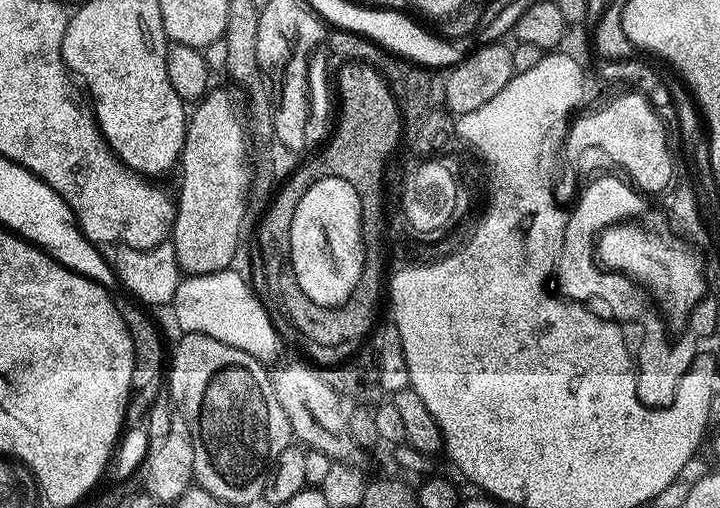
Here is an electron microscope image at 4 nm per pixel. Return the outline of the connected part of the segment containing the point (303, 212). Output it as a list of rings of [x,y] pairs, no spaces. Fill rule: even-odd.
[[[322,178],[321,181],[311,184],[302,194],[298,206],[292,210],[290,254],[292,269],[298,278],[298,286],[302,286],[302,294],[306,294],[310,302],[318,306],[335,308],[343,306],[352,297],[352,291],[355,290],[360,282],[360,276],[364,273],[364,242],[358,190],[354,190],[350,182],[342,178]]]

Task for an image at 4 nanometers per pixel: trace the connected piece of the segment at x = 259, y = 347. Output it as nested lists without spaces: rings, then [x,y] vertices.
[[[236,270],[211,272],[205,276],[189,275],[181,279],[171,300],[170,310],[176,315],[176,324],[181,328],[179,330],[181,333],[201,332],[218,342],[226,342],[226,346],[234,346],[246,354],[255,356],[261,362],[267,361],[267,356],[280,348],[280,336],[276,333],[267,310],[260,305],[259,298],[248,289],[247,282],[236,273]]]

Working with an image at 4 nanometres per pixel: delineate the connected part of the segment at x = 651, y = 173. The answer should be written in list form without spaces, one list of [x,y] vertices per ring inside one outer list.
[[[638,92],[614,99],[606,106],[580,117],[569,125],[564,144],[567,159],[582,155],[587,148],[601,148],[616,164],[630,170],[629,179],[645,195],[666,192],[671,182],[671,156],[666,148],[667,128],[649,99]]]

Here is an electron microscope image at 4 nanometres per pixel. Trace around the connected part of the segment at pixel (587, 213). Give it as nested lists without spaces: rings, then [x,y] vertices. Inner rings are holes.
[[[600,176],[581,191],[579,198],[573,203],[574,208],[569,211],[566,224],[566,234],[563,235],[563,244],[560,247],[559,258],[554,265],[554,280],[558,282],[557,291],[573,303],[588,304],[598,300],[612,313],[615,319],[623,323],[638,320],[644,316],[644,330],[655,333],[659,324],[659,315],[648,312],[650,298],[647,291],[631,277],[615,270],[604,274],[596,267],[594,258],[595,242],[600,232],[616,223],[633,219],[644,208],[643,195],[625,179],[614,176]]]

